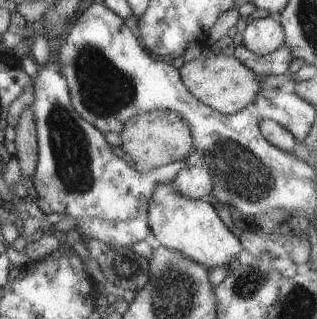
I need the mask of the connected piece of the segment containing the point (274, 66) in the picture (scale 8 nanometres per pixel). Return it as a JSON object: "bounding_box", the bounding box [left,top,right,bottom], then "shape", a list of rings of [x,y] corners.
{"bounding_box":[232,43,294,76],"shape":[[[241,43],[236,46],[235,52],[232,55],[247,65],[249,69],[254,70],[258,76],[284,75],[288,73],[288,69],[290,69],[290,65],[294,61],[294,53],[292,53],[292,49],[288,47],[287,43],[282,48],[265,56],[250,51]]]}

